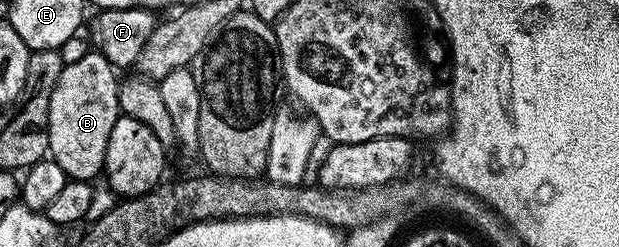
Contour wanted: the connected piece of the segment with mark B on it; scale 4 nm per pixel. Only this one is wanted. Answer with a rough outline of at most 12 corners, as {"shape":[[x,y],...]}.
{"shape":[[88,50],[64,65],[48,155],[70,180],[102,175],[122,115],[119,72]]}

